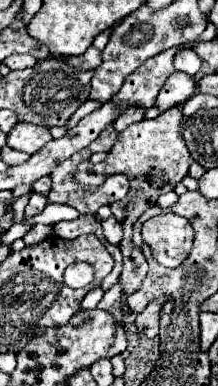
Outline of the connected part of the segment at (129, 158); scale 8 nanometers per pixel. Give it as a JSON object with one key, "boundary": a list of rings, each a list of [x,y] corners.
{"boundary":[[[172,107],[166,113],[158,115],[156,119],[142,119],[142,121],[126,127],[122,133],[118,133],[118,139],[116,139],[112,151],[108,153],[108,157],[102,163],[94,165],[90,161],[82,161],[76,167],[74,179],[94,179],[92,183],[102,183],[104,177],[110,175],[110,173],[124,173],[130,179],[130,191],[128,191],[126,199],[118,203],[118,209],[116,209],[116,205],[112,205],[112,213],[124,229],[124,239],[120,241],[120,251],[122,251],[122,257],[124,257],[124,269],[122,269],[122,275],[120,275],[122,299],[132,295],[134,291],[138,291],[138,287],[142,287],[142,281],[146,279],[146,273],[148,273],[148,263],[146,263],[144,255],[140,253],[140,249],[136,249],[132,245],[132,225],[134,225],[134,221],[146,209],[154,207],[156,199],[162,193],[174,191],[174,187],[188,175],[190,153],[186,149],[182,133],[180,133],[182,119],[184,119],[182,107]]]}

